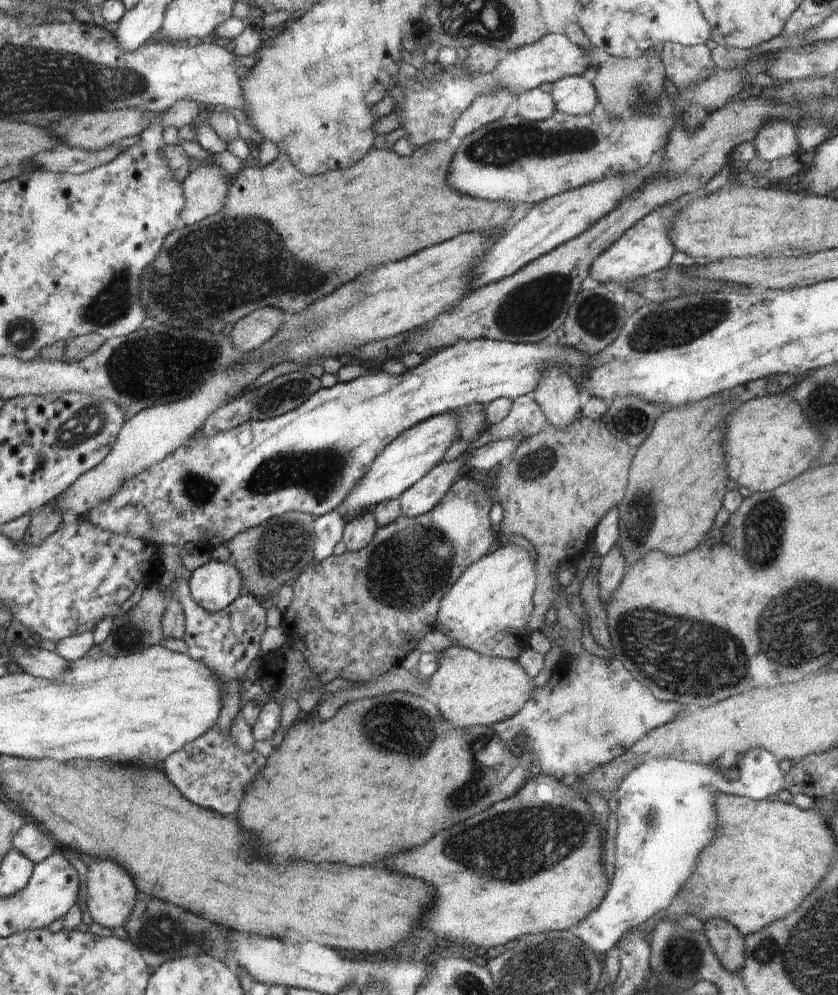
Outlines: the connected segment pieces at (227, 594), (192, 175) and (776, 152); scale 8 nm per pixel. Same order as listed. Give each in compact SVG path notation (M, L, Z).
M212 559L195 569L187 583L193 599L203 609L215 613L239 597L242 577L234 563Z
M200 165L185 176L181 182L185 191L185 208L181 212L184 224L200 222L224 210L229 194L226 179L214 165Z
M772 119L760 127L753 144L757 155L766 162L798 156L796 126L784 119Z

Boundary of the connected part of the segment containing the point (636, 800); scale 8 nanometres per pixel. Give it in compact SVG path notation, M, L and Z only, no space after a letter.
M751 748L740 757L733 759L730 768L717 769L712 765L678 760L672 757L654 757L646 764L637 766L616 788L618 810L618 834L614 842L615 870L609 882L609 889L604 900L581 923L568 928L580 937L590 948L603 958L607 950L618 944L625 932L648 922L658 911L667 909L678 896L691 874L696 868L696 858L714 838L718 828L718 818L714 810L716 796L720 792L727 795L738 795L754 800L775 798L785 788L784 770L780 767L781 760L764 749Z

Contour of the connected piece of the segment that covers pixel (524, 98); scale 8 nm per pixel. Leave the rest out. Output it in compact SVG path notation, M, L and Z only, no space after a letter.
M540 87L520 91L515 104L517 114L529 121L543 121L550 118L557 110L553 96Z

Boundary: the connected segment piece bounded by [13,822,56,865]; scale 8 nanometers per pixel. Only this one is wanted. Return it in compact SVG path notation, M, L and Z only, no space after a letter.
M32 822L22 826L22 830L13 836L13 847L30 857L36 865L56 852L50 838Z

